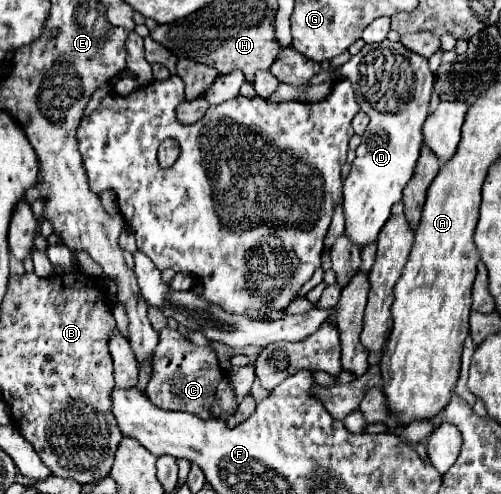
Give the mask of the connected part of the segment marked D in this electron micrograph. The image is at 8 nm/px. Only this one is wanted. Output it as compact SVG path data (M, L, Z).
M382 40L380 44L366 44L342 64L340 78L352 82L360 110L370 116L352 170L344 180L346 234L354 244L364 246L378 238L380 228L390 218L390 208L402 200L402 190L412 178L420 156L422 124L428 116L434 74L424 56L410 52L400 42Z

